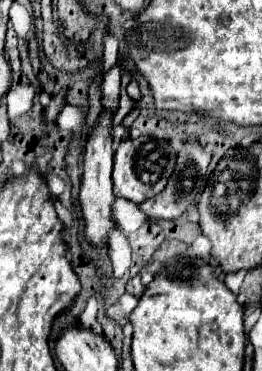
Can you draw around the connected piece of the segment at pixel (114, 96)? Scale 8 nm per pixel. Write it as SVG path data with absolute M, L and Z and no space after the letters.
M118 58L118 62L104 74L102 82L102 106L106 106L112 112L116 112L120 100L120 76L122 76L120 60L122 58Z

